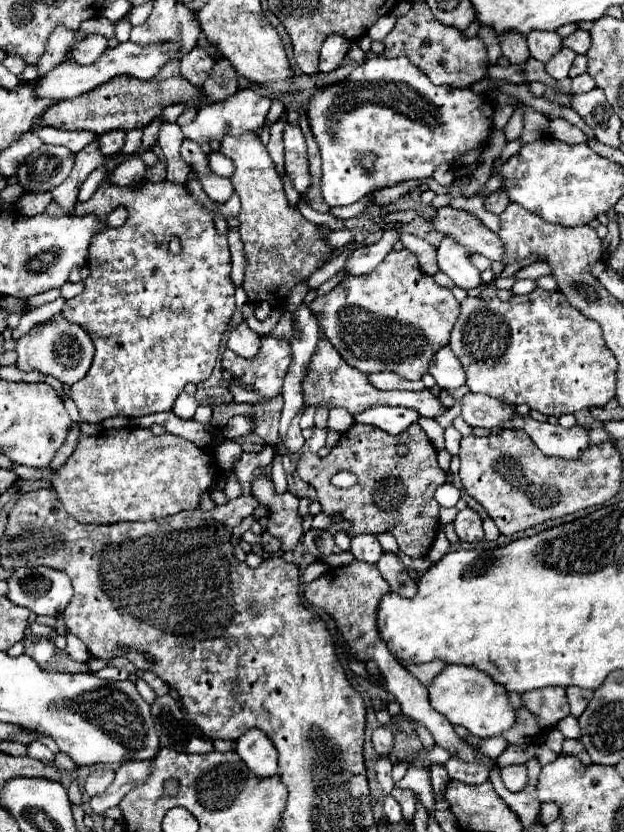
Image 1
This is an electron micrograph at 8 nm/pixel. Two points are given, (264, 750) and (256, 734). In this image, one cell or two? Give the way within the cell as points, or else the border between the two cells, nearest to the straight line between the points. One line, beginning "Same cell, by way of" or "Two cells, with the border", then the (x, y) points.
Same cell, by way of (262, 742)

